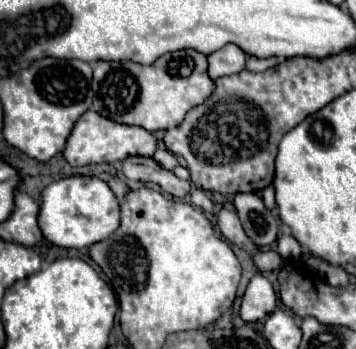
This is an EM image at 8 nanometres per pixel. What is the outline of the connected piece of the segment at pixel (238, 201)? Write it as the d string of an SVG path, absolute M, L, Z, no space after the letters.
M238 193L234 197L234 207L246 235L258 247L266 247L276 241L278 235L276 219L270 215L270 211L264 207L262 199L256 193Z

